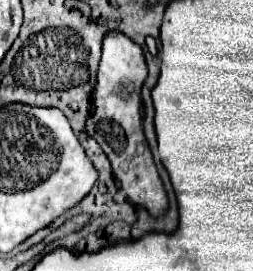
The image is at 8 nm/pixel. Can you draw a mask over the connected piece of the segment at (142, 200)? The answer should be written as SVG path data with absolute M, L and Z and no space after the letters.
M109 31L103 39L103 55L99 63L99 73L97 73L97 85L93 93L93 113L91 119L87 119L87 133L101 145L103 153L113 165L113 175L119 187L127 193L129 201L133 205L145 207L153 217L165 215L169 209L169 201L163 189L163 183L159 183L159 173L153 163L153 155L149 151L149 145L145 145L145 135L141 127L141 87L147 79L147 63L143 57L143 49L133 43L127 35L119 31Z

